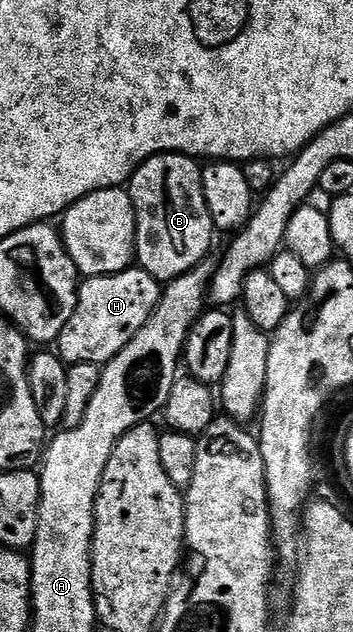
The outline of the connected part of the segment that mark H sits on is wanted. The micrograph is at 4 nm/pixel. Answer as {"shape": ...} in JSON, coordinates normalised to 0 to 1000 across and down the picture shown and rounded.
{"shape":[[[397,422],[354,426],[348,432],[241,440],[221,453],[215,492],[204,492],[204,505],[181,511],[181,524],[161,536],[164,563],[190,579],[215,574],[297,579],[303,571],[340,562],[385,524],[419,511],[459,470],[459,460],[462,453],[450,445]]]}

